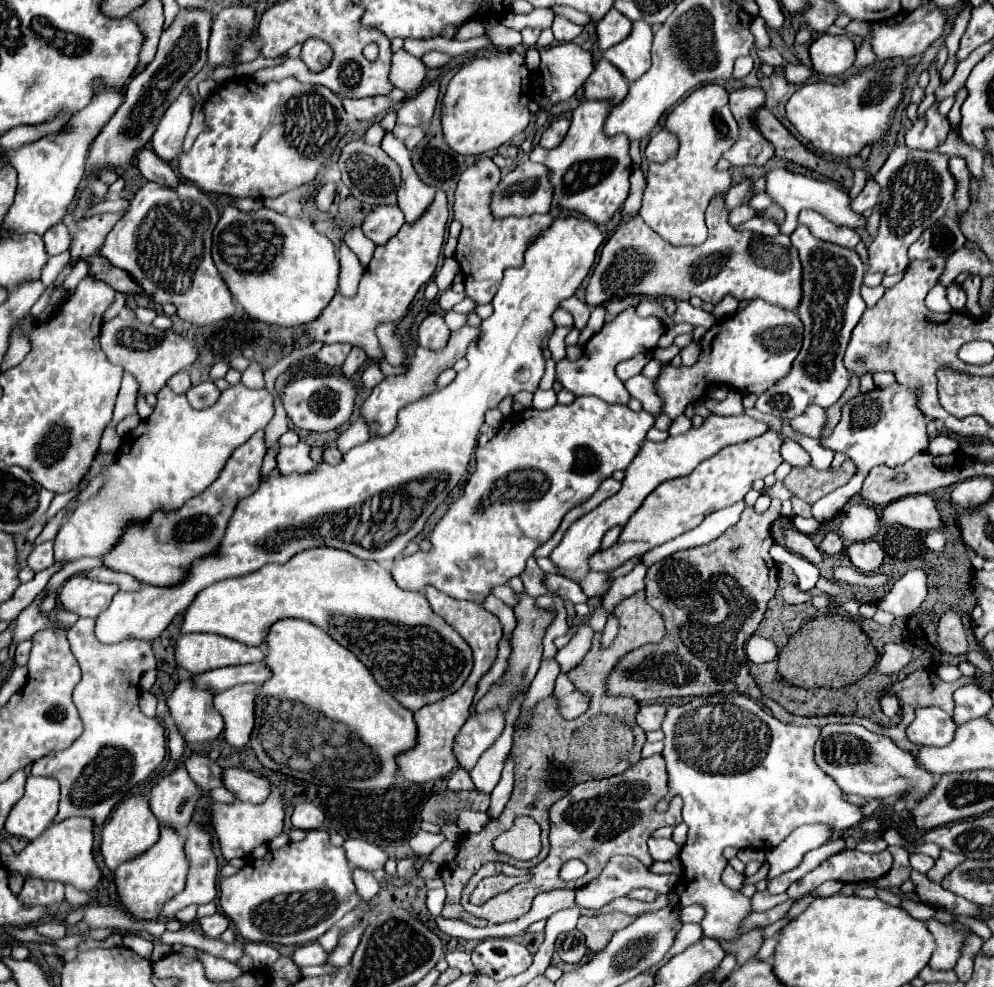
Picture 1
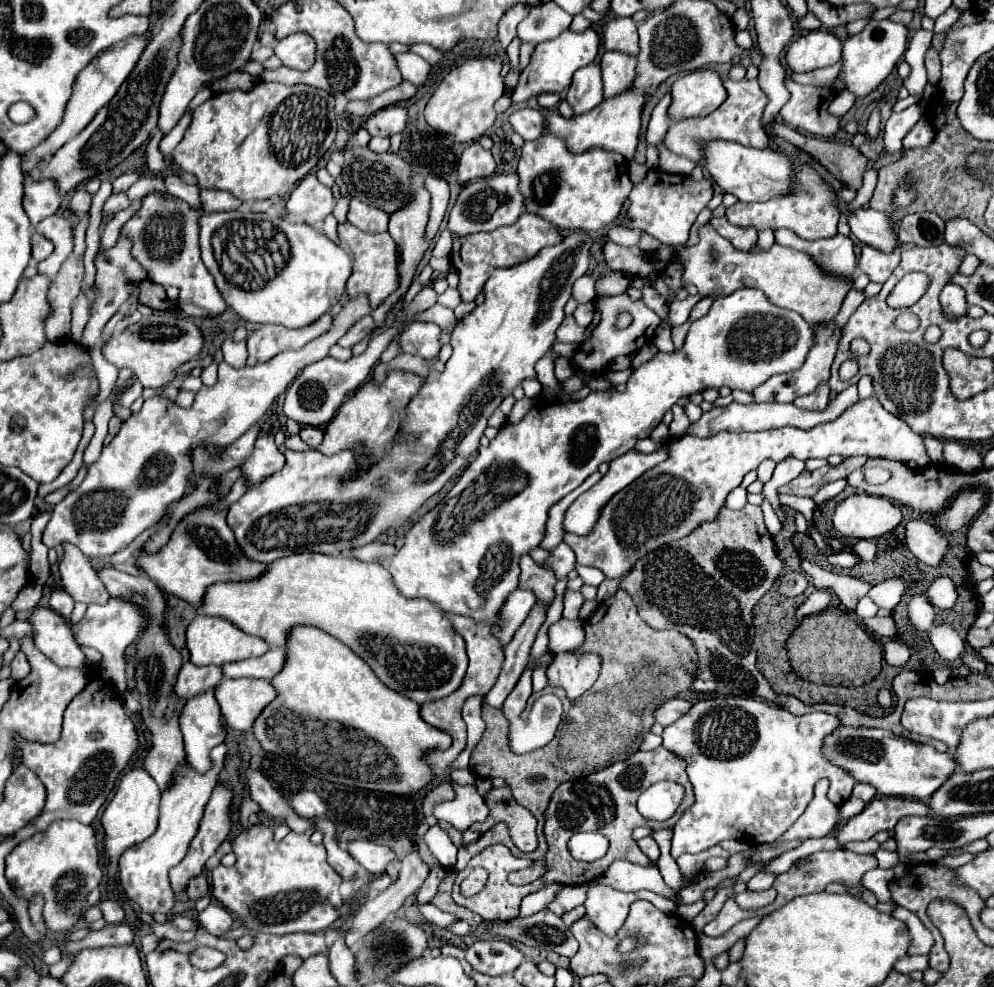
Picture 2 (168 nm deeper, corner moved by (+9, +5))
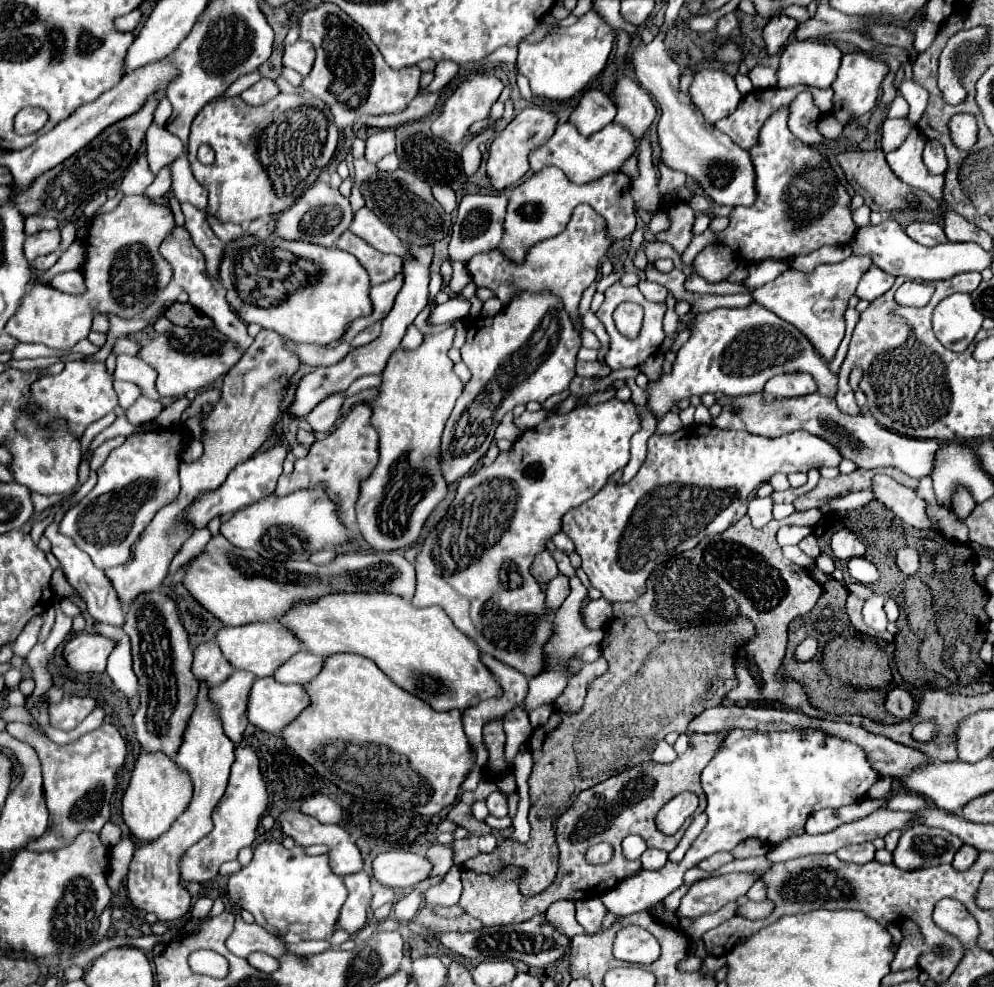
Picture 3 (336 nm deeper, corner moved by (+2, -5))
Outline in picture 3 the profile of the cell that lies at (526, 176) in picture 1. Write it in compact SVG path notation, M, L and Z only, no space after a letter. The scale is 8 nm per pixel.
M492 193L492 195L464 195L464 199L458 205L458 219L452 227L452 239L448 245L448 253L452 261L466 263L470 257L474 257L480 251L496 249L504 235L504 217L506 217L508 197L504 193Z

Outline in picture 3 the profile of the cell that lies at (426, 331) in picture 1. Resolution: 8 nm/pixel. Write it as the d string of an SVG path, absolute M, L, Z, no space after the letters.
M446 329L442 333L424 335L424 341L414 351L394 351L388 359L388 365L382 373L380 397L372 401L374 407L372 425L380 433L380 461L368 477L368 481L360 487L360 499L356 505L358 513L358 529L364 541L378 551L394 551L412 545L422 531L424 521L434 511L434 507L446 497L446 485L440 477L440 437L444 425L456 405L456 399L462 393L462 381L452 371L452 361L448 357L448 349L452 347L454 329Z

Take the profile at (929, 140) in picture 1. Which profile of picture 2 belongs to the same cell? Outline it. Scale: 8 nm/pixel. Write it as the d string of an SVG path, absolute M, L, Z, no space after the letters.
M919 119L915 123L915 127L909 131L909 135L903 139L903 147L905 149L913 149L913 147L927 147L935 137L933 125L927 119Z

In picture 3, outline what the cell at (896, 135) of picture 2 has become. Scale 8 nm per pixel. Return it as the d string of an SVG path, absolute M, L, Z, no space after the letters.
M863 204L858 209L853 210L852 218L858 227L864 227L870 223L870 208Z

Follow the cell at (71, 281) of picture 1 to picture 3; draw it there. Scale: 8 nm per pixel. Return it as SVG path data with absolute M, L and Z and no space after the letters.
M138 157L132 167L128 169L122 185L120 185L120 191L122 195L144 195L146 187L154 181L154 175L150 173L148 169L148 163L146 163L146 157Z

